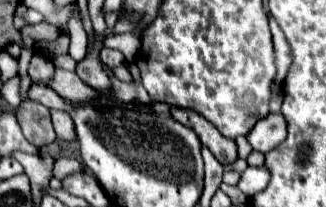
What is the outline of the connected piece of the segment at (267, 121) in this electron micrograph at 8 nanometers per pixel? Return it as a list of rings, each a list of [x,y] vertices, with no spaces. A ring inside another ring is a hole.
[[[268,114],[250,130],[246,138],[254,150],[266,154],[286,138],[286,120],[282,114]]]

